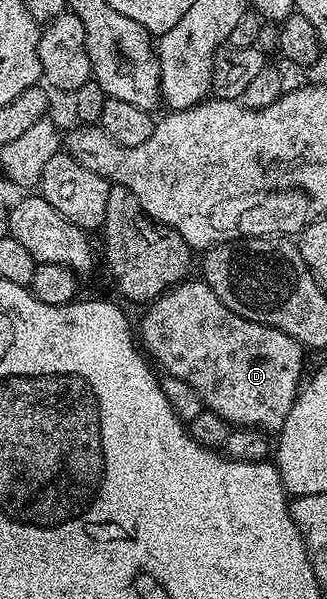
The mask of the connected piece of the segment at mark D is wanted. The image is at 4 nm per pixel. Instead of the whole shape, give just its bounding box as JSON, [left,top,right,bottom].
[137,281,305,433]

